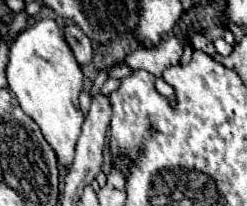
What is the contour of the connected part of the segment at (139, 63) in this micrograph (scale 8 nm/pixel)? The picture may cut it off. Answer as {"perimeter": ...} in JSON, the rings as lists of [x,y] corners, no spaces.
{"perimeter":[[[171,36],[171,38],[161,40],[155,48],[143,48],[143,46],[137,48],[129,56],[125,56],[125,62],[127,62],[127,66],[131,66],[135,70],[143,68],[143,70],[149,70],[151,74],[155,74],[155,87],[174,106],[176,102],[173,88],[161,78],[161,72],[169,66],[179,64],[183,48],[185,48],[183,38]]]}

